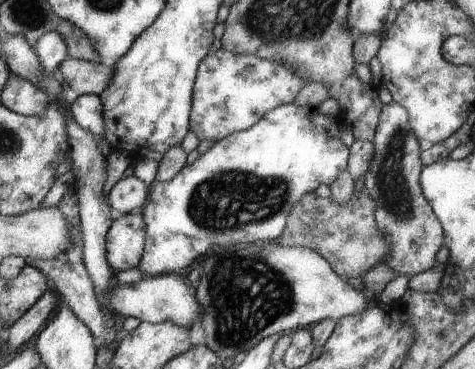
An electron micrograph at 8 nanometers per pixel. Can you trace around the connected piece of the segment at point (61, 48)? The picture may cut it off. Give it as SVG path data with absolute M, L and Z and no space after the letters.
M57 30L40 37L33 49L38 54L44 73L52 75L57 74L63 58L69 54L67 38Z

